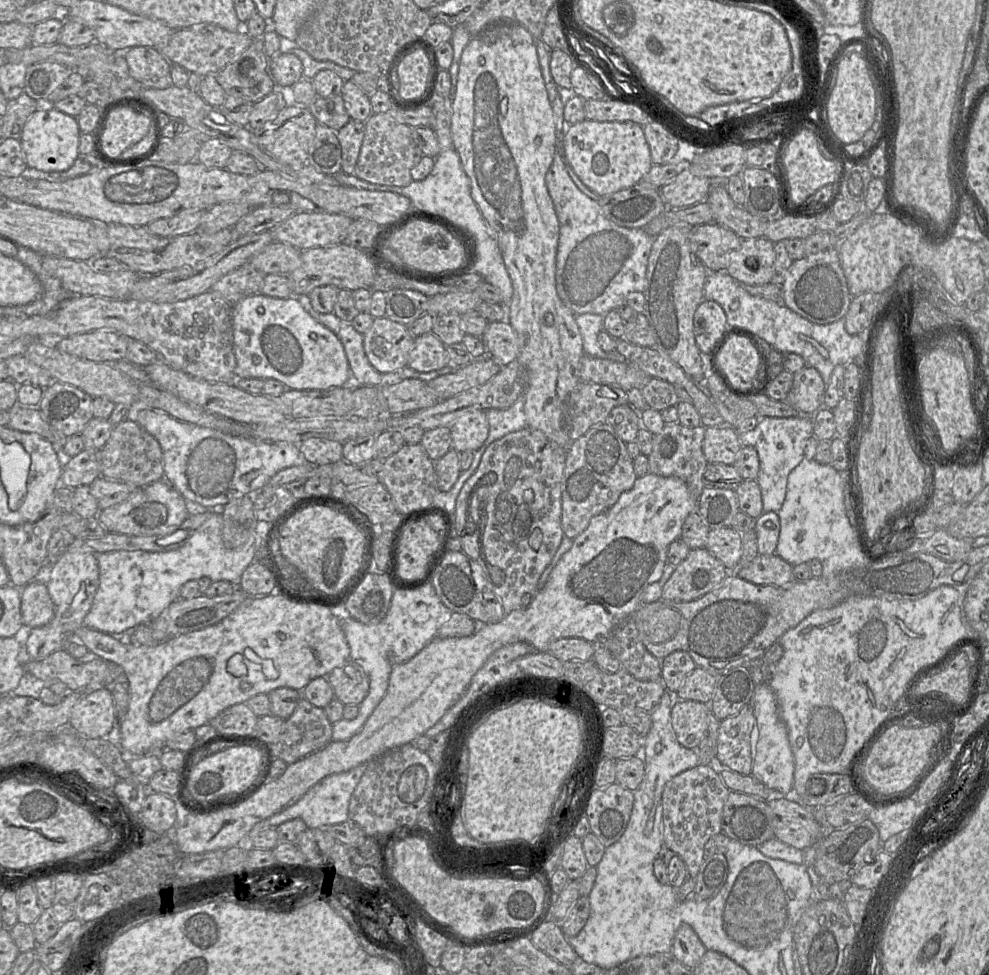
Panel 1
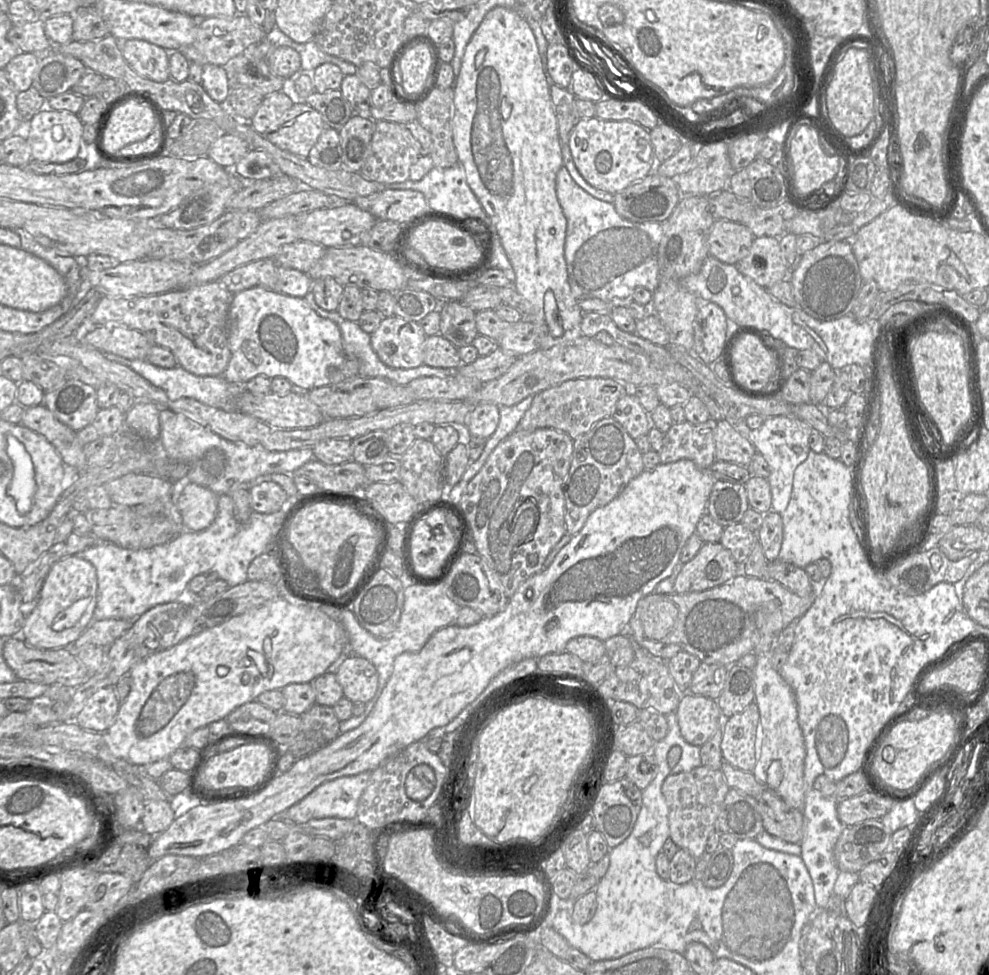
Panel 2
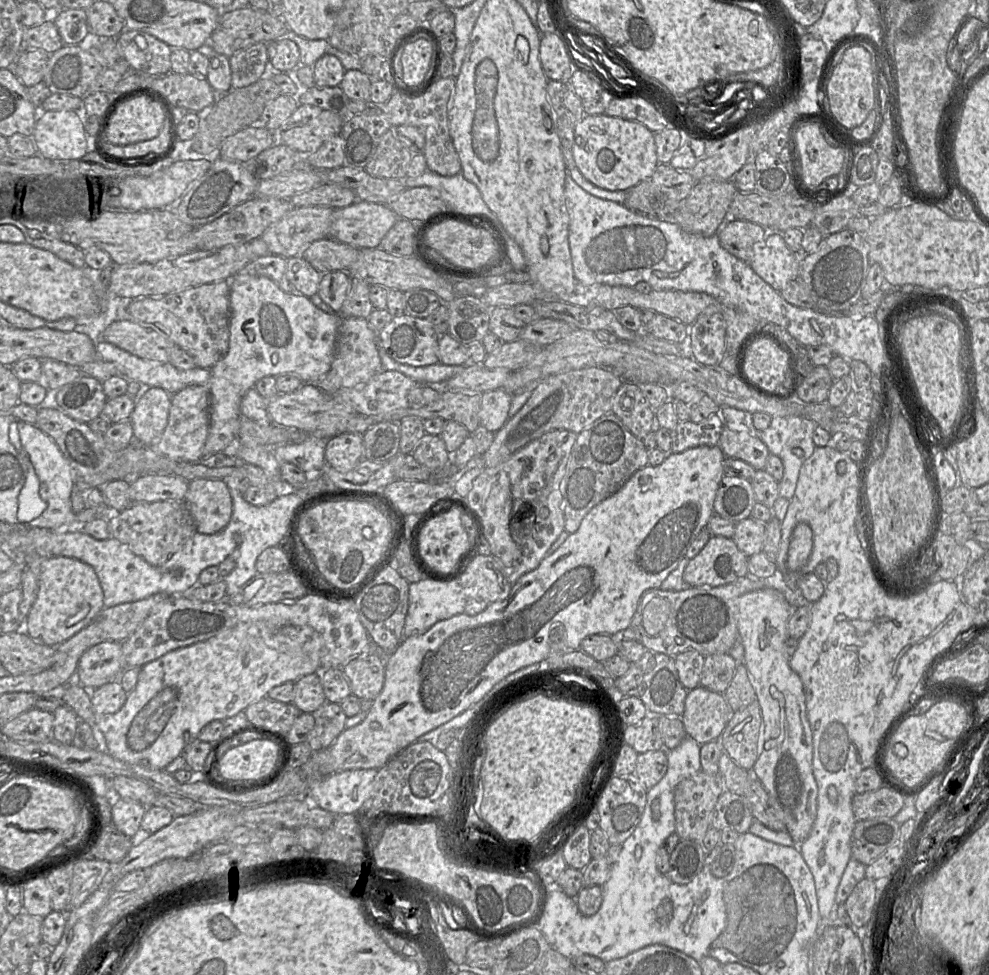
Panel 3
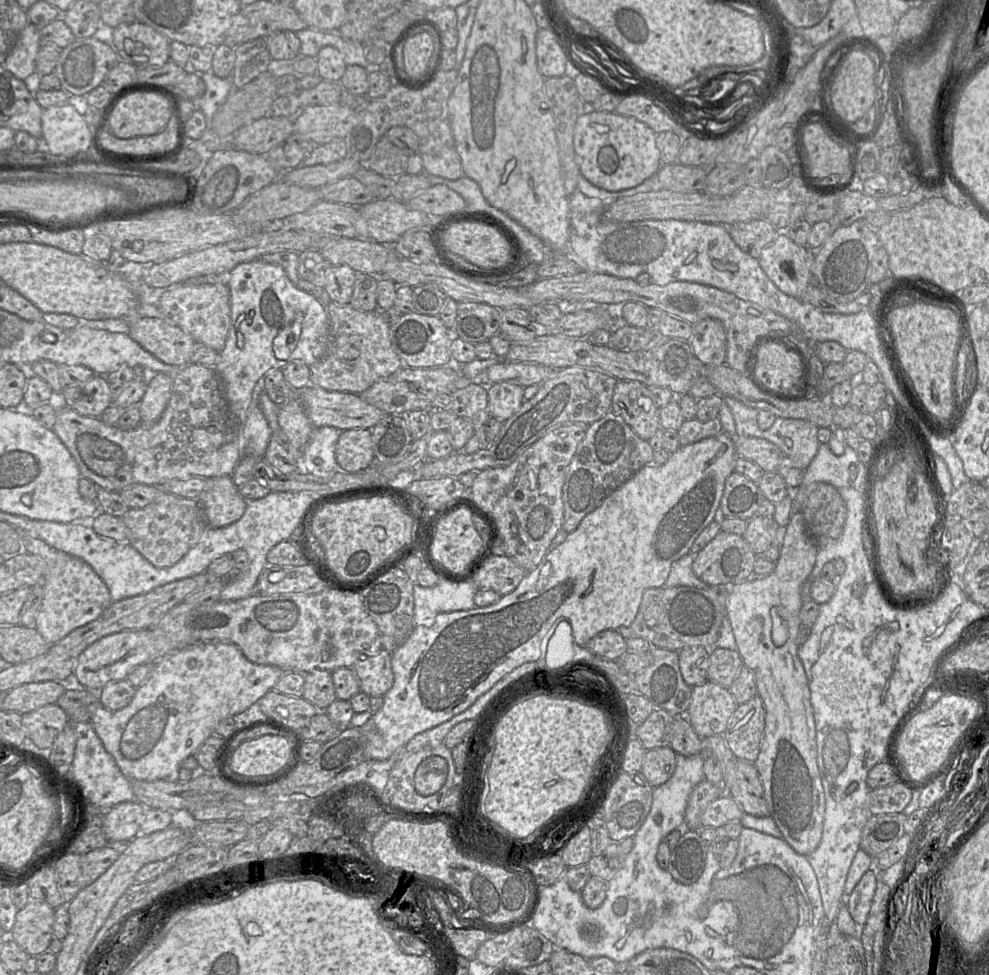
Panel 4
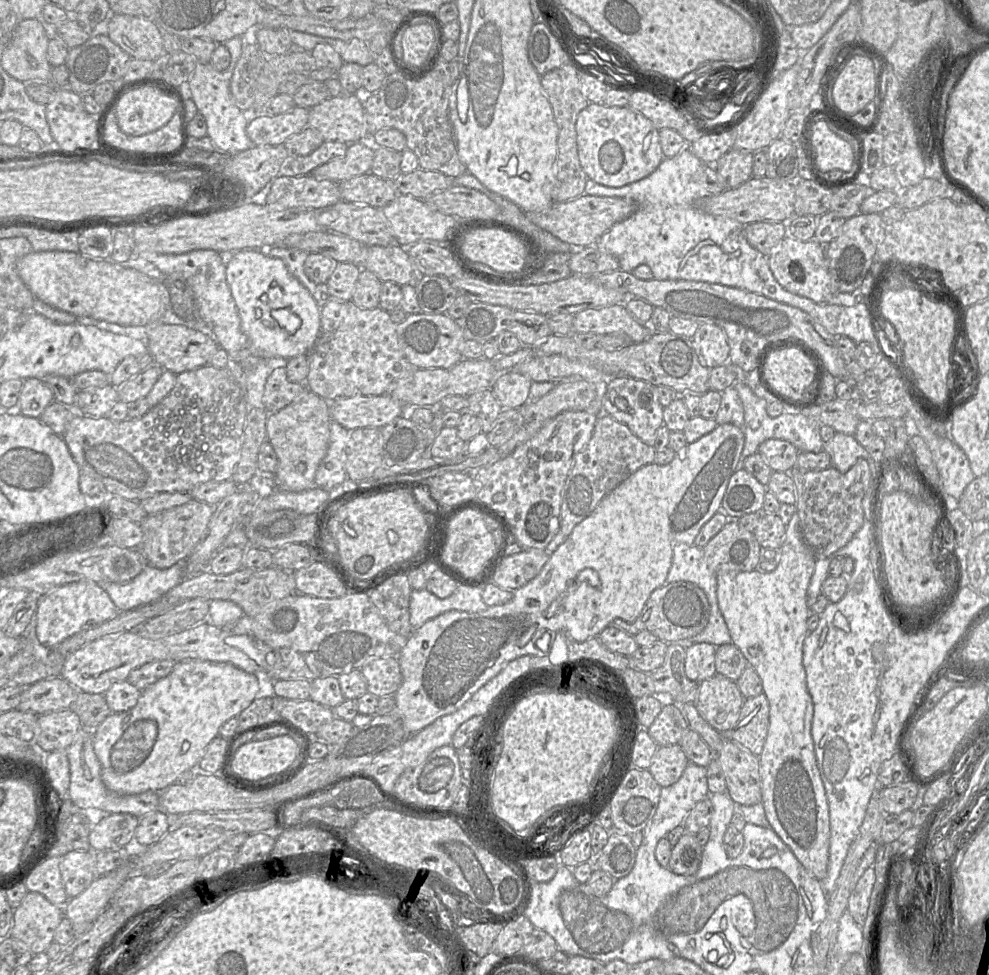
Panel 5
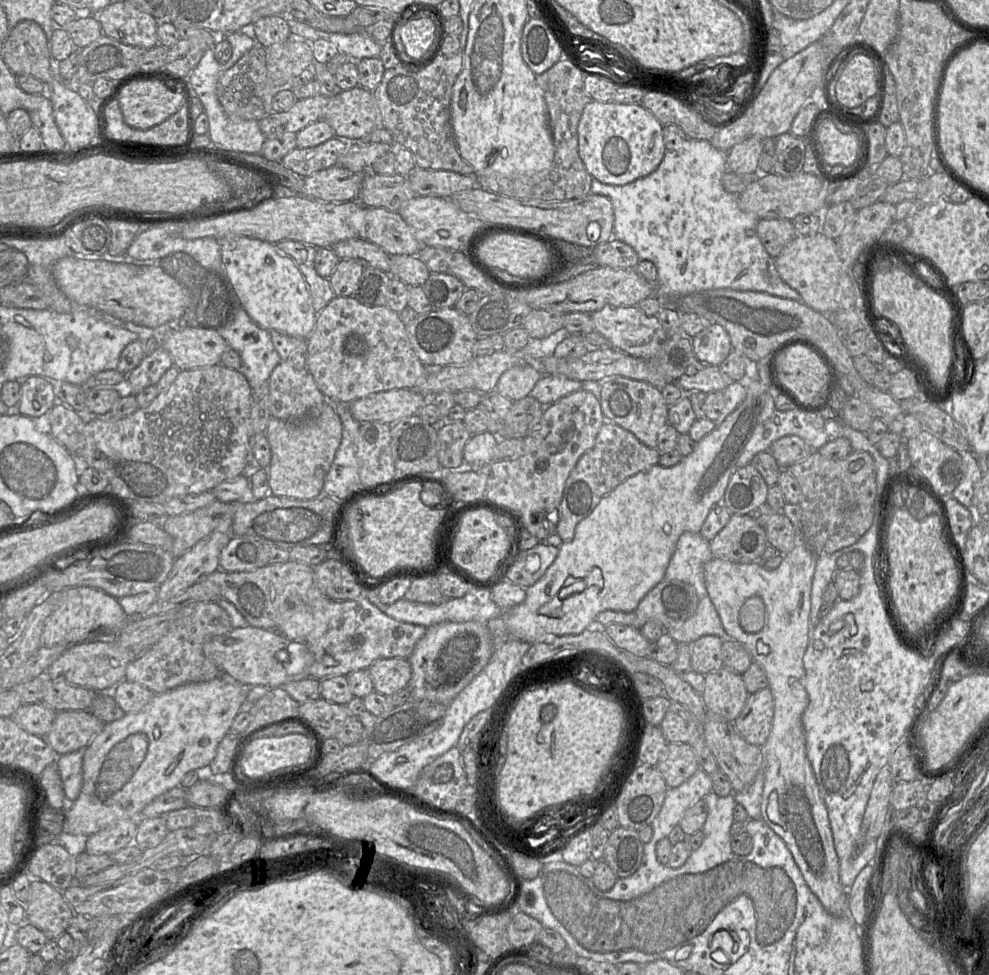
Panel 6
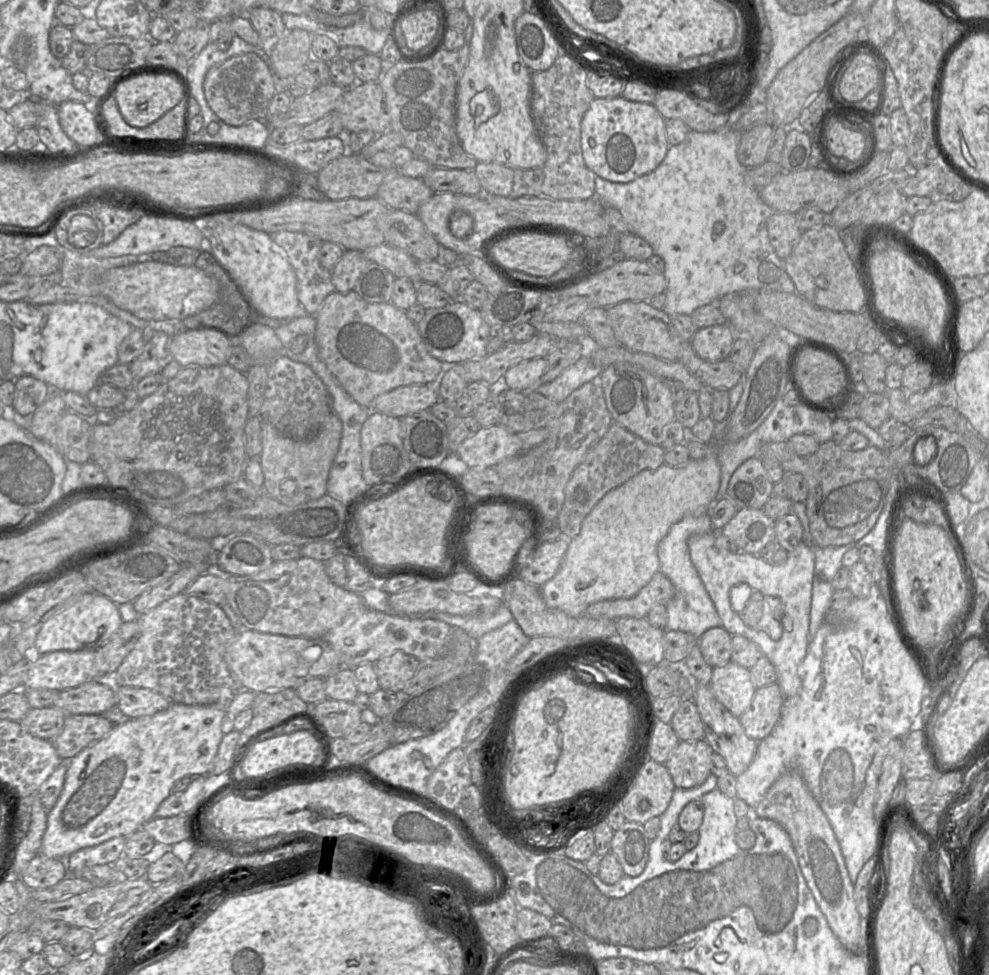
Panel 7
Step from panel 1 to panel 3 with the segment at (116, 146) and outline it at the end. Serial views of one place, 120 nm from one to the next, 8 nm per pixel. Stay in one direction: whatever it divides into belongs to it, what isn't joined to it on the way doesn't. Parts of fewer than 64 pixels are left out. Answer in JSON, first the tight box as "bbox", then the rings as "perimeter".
{"bbox":[106,96,163,145],"perimeter":[[[146,96],[122,103],[110,120],[106,139],[114,145],[148,141],[158,136],[163,120],[161,105]]]}

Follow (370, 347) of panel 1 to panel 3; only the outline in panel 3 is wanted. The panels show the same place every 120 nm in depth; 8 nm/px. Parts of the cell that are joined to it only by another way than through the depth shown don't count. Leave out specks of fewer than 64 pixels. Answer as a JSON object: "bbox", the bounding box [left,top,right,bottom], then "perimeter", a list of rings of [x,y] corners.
{"bbox":[378,317,439,367],"perimeter":[[[393,317],[378,333],[379,345],[395,361],[422,367],[439,363],[439,337],[426,318]]]}

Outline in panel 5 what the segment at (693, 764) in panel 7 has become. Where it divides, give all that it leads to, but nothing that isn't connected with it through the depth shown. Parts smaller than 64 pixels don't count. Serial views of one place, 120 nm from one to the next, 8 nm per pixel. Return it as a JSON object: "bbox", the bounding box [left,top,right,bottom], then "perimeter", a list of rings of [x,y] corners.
{"bbox":[648,745,689,788],"perimeter":[[[680,745],[659,746],[648,771],[663,788],[676,783],[689,761]]]}

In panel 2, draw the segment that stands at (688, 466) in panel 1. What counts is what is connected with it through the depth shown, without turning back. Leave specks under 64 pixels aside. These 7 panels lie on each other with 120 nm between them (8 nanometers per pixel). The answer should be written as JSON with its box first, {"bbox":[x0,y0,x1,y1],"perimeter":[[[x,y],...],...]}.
{"bbox":[659,418,718,470],"perimeter":[[[712,418],[702,424],[688,421],[673,423],[664,434],[663,446],[659,451],[660,463],[688,459],[698,468],[709,470],[716,461],[714,436],[717,424],[718,421]]]}

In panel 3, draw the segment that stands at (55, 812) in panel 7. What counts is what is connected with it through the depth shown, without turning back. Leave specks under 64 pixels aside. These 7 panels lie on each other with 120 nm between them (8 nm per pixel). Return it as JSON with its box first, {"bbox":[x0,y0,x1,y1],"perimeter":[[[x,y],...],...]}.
{"bbox":[63,624,323,770],"perimeter":[[[237,624],[235,627],[226,629],[220,634],[201,642],[194,643],[189,646],[181,647],[166,653],[160,658],[143,665],[140,668],[138,681],[135,688],[128,693],[124,705],[113,714],[95,714],[91,702],[91,693],[89,689],[84,688],[79,683],[75,682],[75,674],[72,679],[63,685],[63,702],[65,705],[71,707],[80,721],[85,721],[91,726],[96,726],[104,736],[104,750],[113,757],[131,764],[138,764],[143,767],[149,767],[158,770],[164,770],[174,759],[182,756],[186,748],[198,739],[200,731],[211,721],[225,720],[237,715],[239,712],[244,712],[245,709],[252,703],[258,702],[262,698],[267,697],[269,691],[283,683],[295,682],[299,678],[320,671],[320,658],[323,647],[323,638],[321,635],[309,626],[285,626],[270,636],[250,636],[248,634],[248,627],[244,624]]]}

